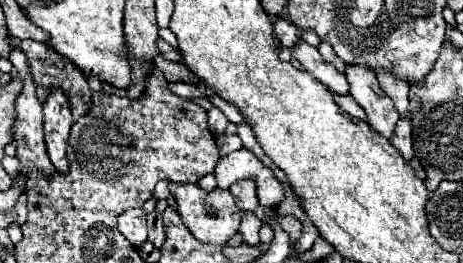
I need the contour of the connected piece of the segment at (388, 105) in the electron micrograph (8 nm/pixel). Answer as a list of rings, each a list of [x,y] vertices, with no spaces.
[[[347,65],[345,77],[351,85],[351,97],[363,107],[367,113],[369,125],[381,133],[383,137],[391,137],[395,123],[399,121],[399,113],[395,111],[395,105],[387,95],[383,95],[383,89],[377,83],[375,71],[369,67],[355,67]]]

